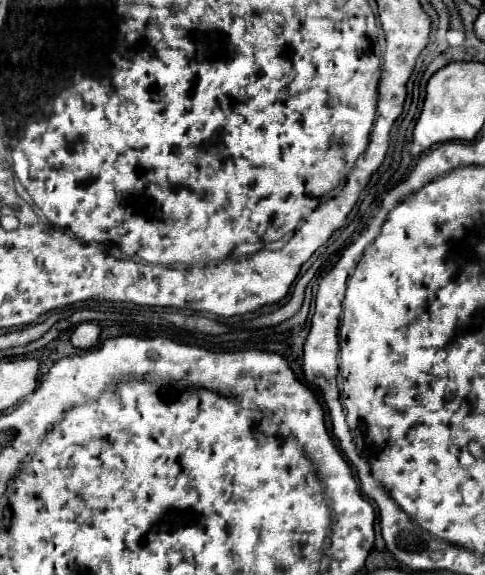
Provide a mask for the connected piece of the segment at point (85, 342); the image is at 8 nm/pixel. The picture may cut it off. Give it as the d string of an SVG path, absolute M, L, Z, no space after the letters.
M82 322L72 330L70 342L74 348L88 350L98 344L98 338L100 338L100 328L94 322Z

